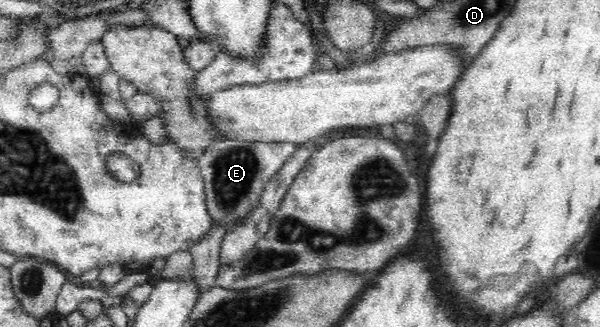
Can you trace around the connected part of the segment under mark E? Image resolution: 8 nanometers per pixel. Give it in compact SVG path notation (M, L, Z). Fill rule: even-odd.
M231 138L213 143L198 163L204 177L207 207L212 220L227 224L229 229L235 220L248 214L256 206L269 178L283 167L297 146L293 142L248 142Z

